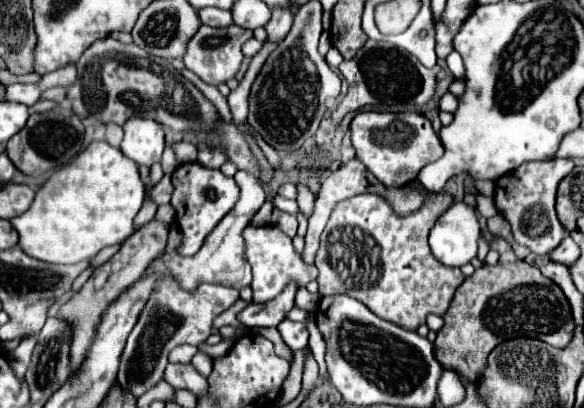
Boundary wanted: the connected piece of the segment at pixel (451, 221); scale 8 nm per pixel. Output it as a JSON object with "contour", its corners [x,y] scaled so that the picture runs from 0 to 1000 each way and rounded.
{"contour":[[[777,498],[740,556],[736,610],[760,650],[791,654],[815,630],[818,581],[822,551],[815,517],[798,498]]]}

